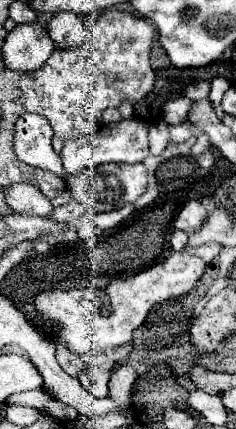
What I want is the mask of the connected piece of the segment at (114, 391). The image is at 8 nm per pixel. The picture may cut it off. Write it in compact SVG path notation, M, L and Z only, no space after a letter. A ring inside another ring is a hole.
M122 364L118 370L114 370L110 376L110 398L122 406L130 406L132 386L138 380L138 376L140 374L128 364Z

